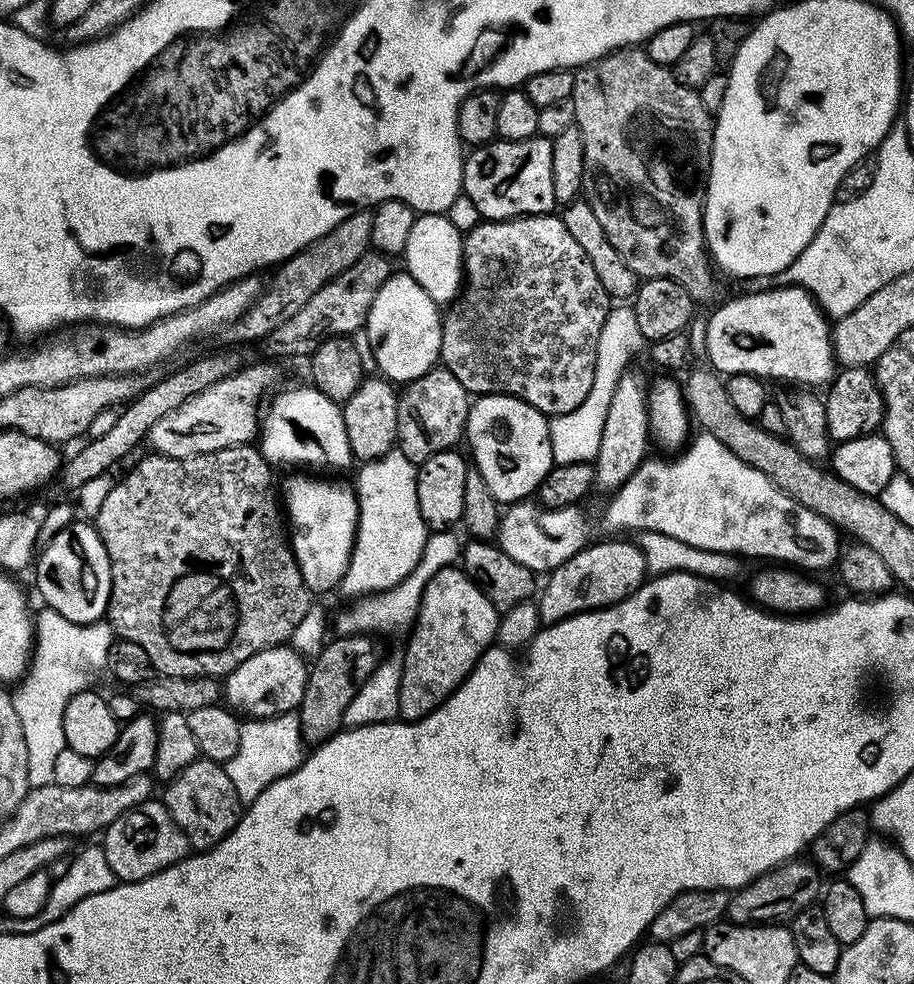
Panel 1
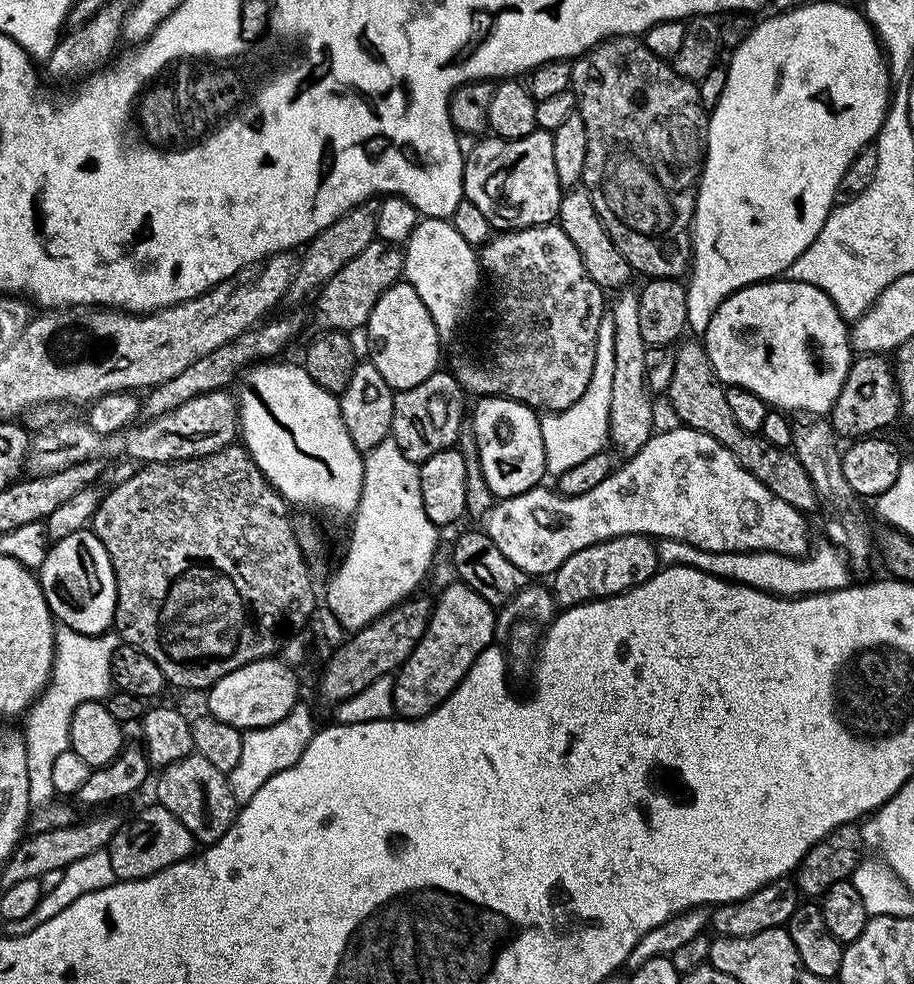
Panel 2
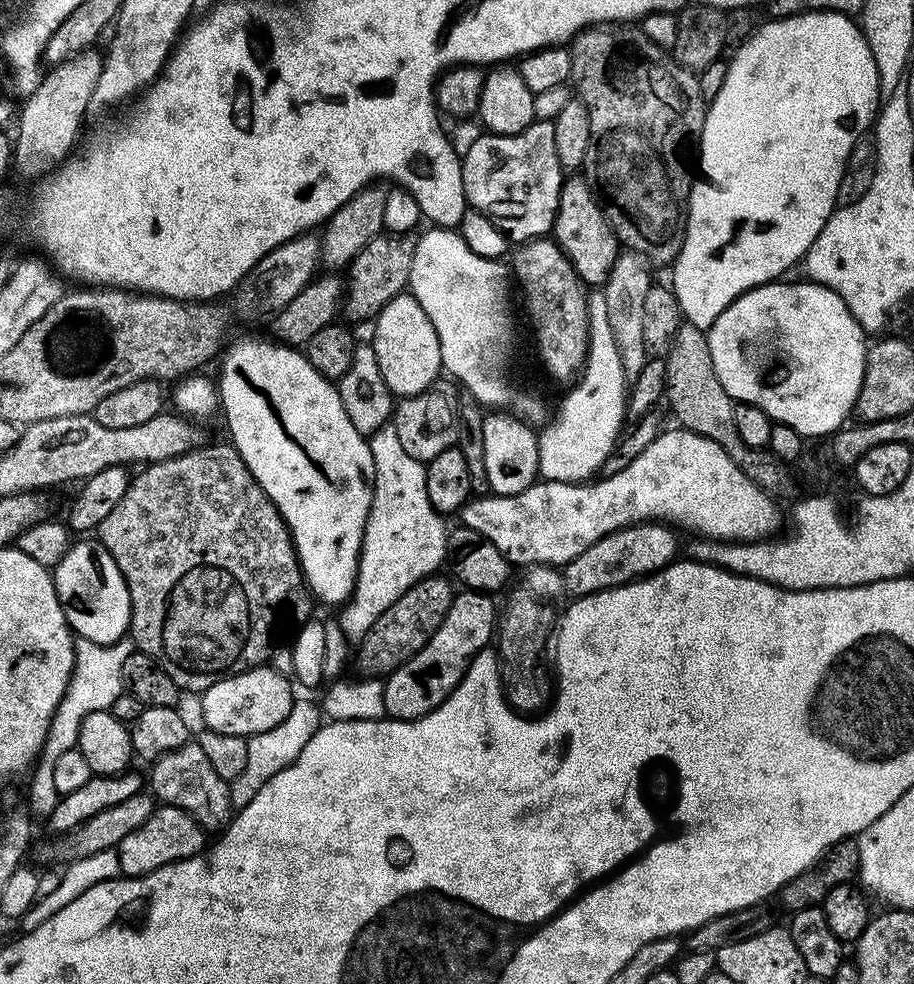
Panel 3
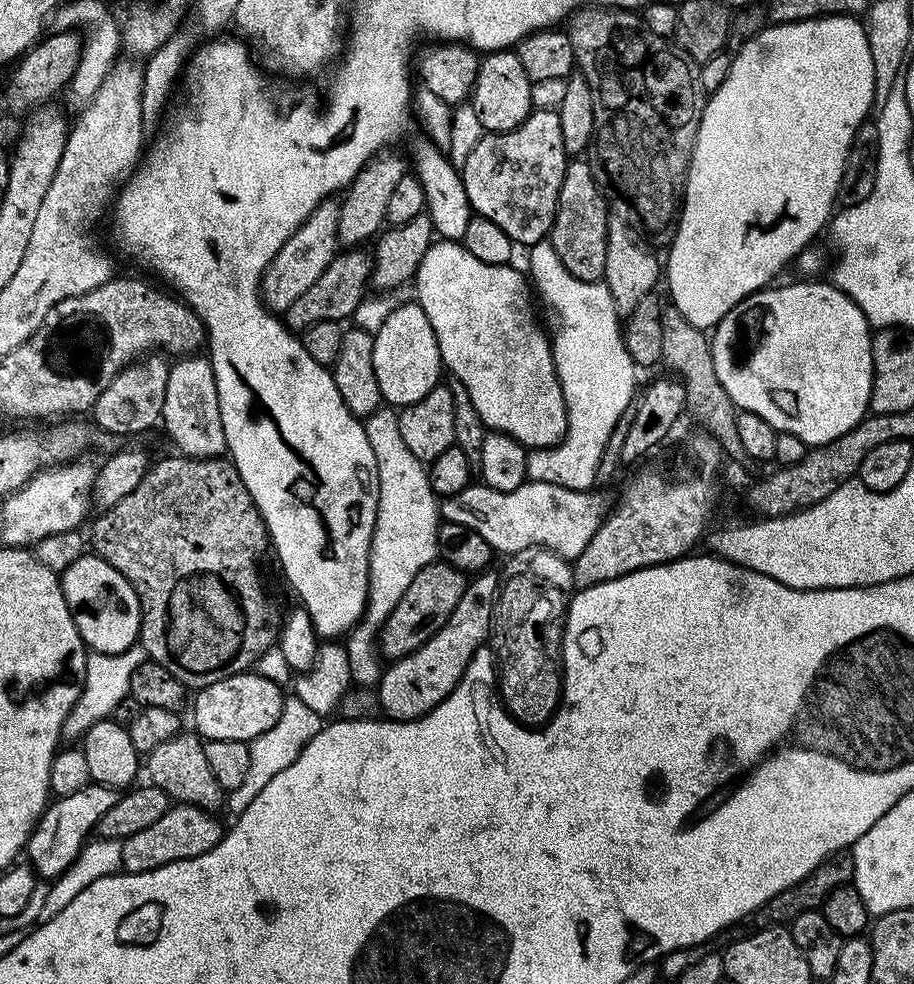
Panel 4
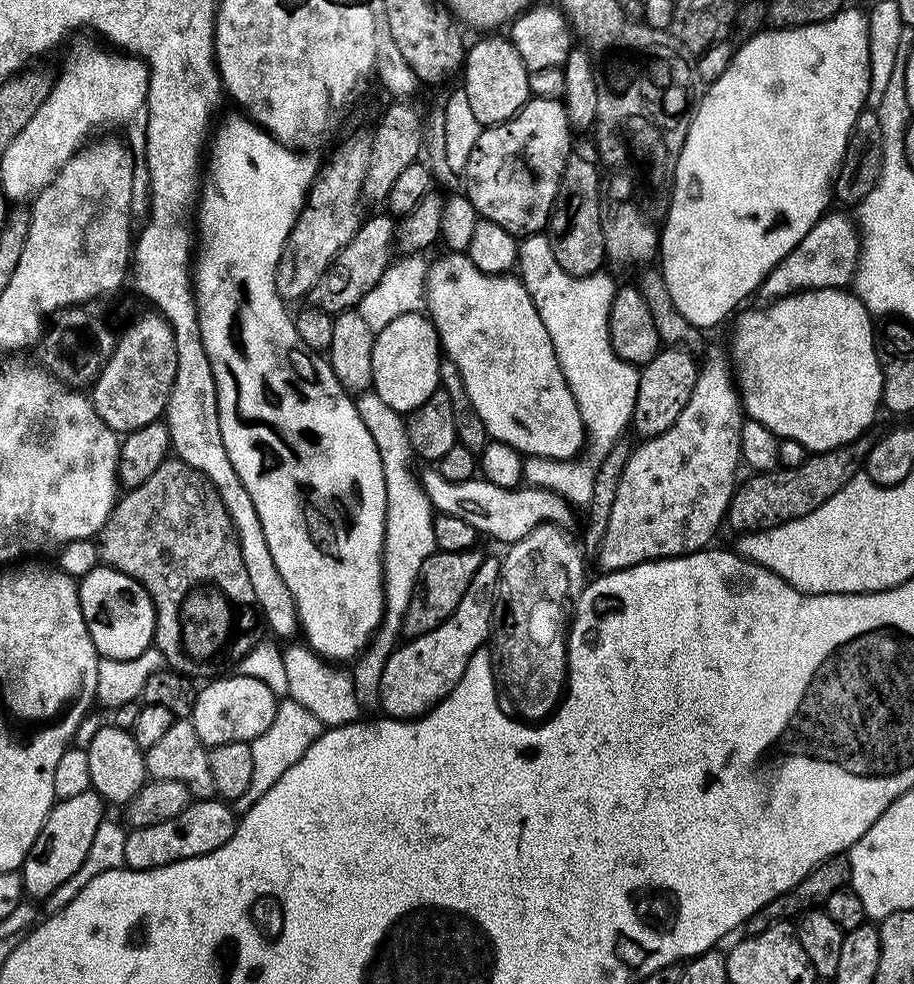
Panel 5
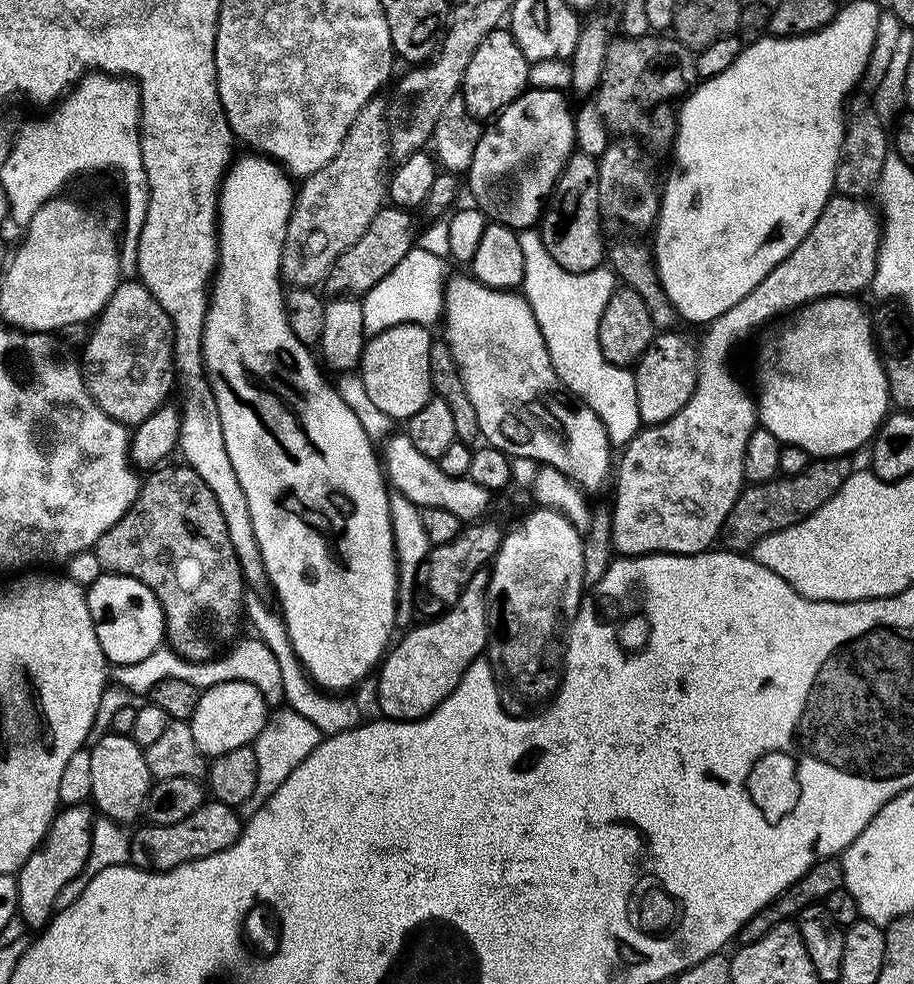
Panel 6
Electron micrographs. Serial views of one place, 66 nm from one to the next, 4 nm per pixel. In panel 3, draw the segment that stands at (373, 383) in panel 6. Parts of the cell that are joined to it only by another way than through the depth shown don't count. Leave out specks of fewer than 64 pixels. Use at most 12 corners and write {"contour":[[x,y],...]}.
{"contour":[[411,294],[375,317],[382,378],[413,396],[442,372],[438,334]]}

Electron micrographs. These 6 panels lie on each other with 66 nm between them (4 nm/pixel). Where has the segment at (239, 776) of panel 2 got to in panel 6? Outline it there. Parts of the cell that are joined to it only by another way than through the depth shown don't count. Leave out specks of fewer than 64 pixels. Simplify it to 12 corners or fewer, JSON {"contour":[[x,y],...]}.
{"contour":[[284,706],[254,741],[258,786],[238,805],[250,819],[322,739]]}

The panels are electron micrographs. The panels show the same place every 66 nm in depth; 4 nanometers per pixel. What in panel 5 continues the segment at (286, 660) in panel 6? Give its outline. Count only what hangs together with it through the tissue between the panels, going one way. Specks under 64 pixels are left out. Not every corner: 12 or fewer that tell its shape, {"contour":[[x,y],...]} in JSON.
{"contour":[[283,649],[288,696],[325,729],[357,723],[351,671]]}

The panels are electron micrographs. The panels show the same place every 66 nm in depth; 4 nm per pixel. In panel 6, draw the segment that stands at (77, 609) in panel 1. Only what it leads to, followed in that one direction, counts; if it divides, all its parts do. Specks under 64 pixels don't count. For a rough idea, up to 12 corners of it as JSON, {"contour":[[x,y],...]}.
{"contour":[[138,578],[87,585],[94,634],[109,665],[165,643],[164,611]]}

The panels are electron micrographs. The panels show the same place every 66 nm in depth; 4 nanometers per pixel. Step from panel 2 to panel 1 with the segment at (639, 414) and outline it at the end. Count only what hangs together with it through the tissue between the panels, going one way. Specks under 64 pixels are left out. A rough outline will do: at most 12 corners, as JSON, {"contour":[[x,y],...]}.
{"contour":[[632,370],[614,386],[595,487],[621,488],[649,455],[648,394]]}

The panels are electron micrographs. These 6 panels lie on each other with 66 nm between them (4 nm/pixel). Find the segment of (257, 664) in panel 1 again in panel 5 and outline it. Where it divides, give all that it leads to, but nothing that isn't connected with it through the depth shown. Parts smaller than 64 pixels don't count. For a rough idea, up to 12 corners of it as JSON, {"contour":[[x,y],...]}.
{"contour":[[258,678],[209,679],[190,719],[205,746],[250,742],[278,697]]}

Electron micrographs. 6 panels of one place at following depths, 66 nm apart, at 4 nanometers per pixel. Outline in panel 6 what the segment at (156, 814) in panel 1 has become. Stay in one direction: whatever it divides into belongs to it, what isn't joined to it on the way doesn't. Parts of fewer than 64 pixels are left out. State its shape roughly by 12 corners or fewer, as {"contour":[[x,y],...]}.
{"contour":[[209,799],[170,826],[131,833],[131,863],[169,872],[240,837],[233,805]]}

